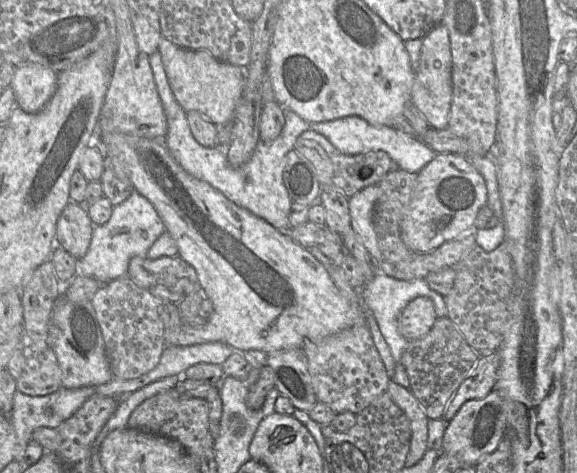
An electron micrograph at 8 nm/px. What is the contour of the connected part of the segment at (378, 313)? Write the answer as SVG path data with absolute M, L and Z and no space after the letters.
M377 272L374 278L369 283L367 283L359 292L360 302L363 308L367 309L373 314L378 323L379 329L390 348L393 360L395 361L395 372L392 381L396 382L406 389L410 389L409 377L404 366L401 363L402 356L409 346L410 342L405 339L400 333L400 314L410 301L420 296L427 296L434 303L436 316L447 317L445 296L442 296L432 290L426 283L425 279L414 279L409 281L399 280L393 277L389 277L381 272Z

